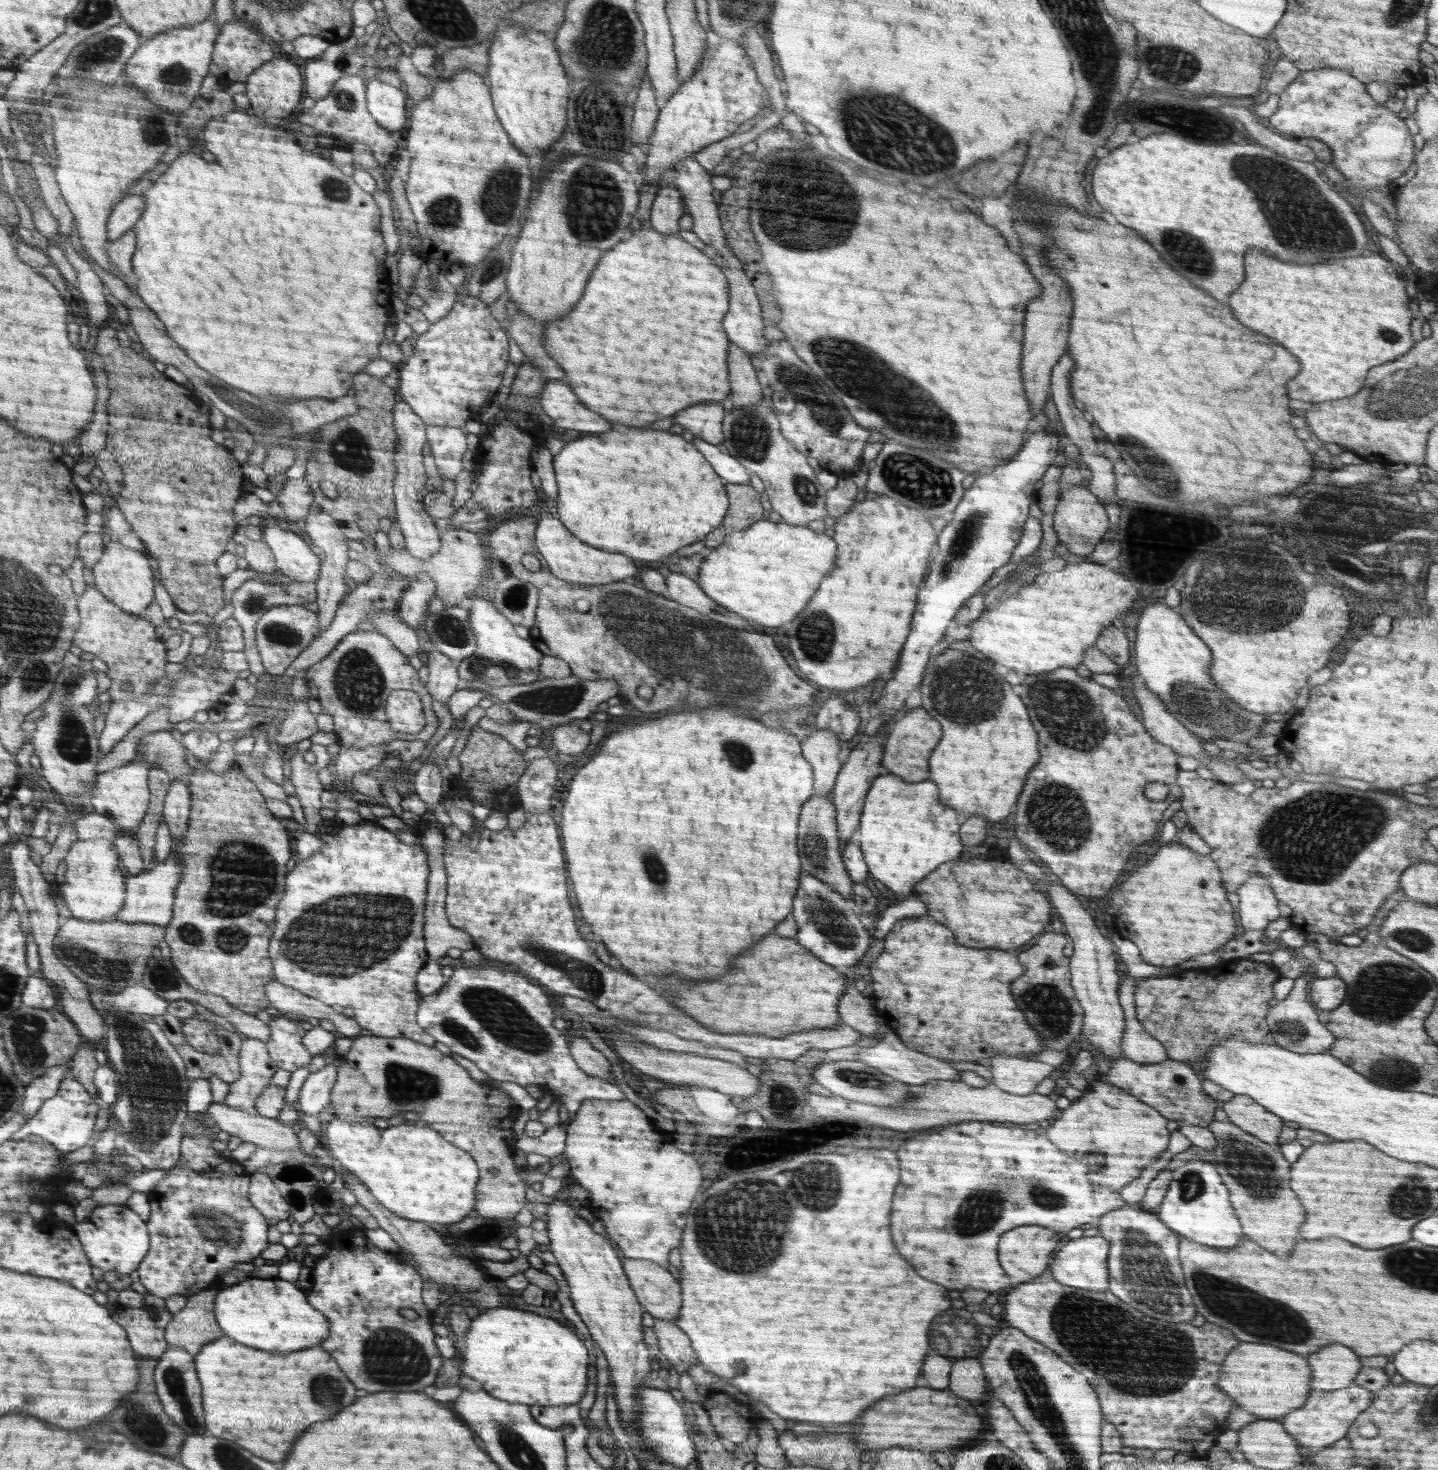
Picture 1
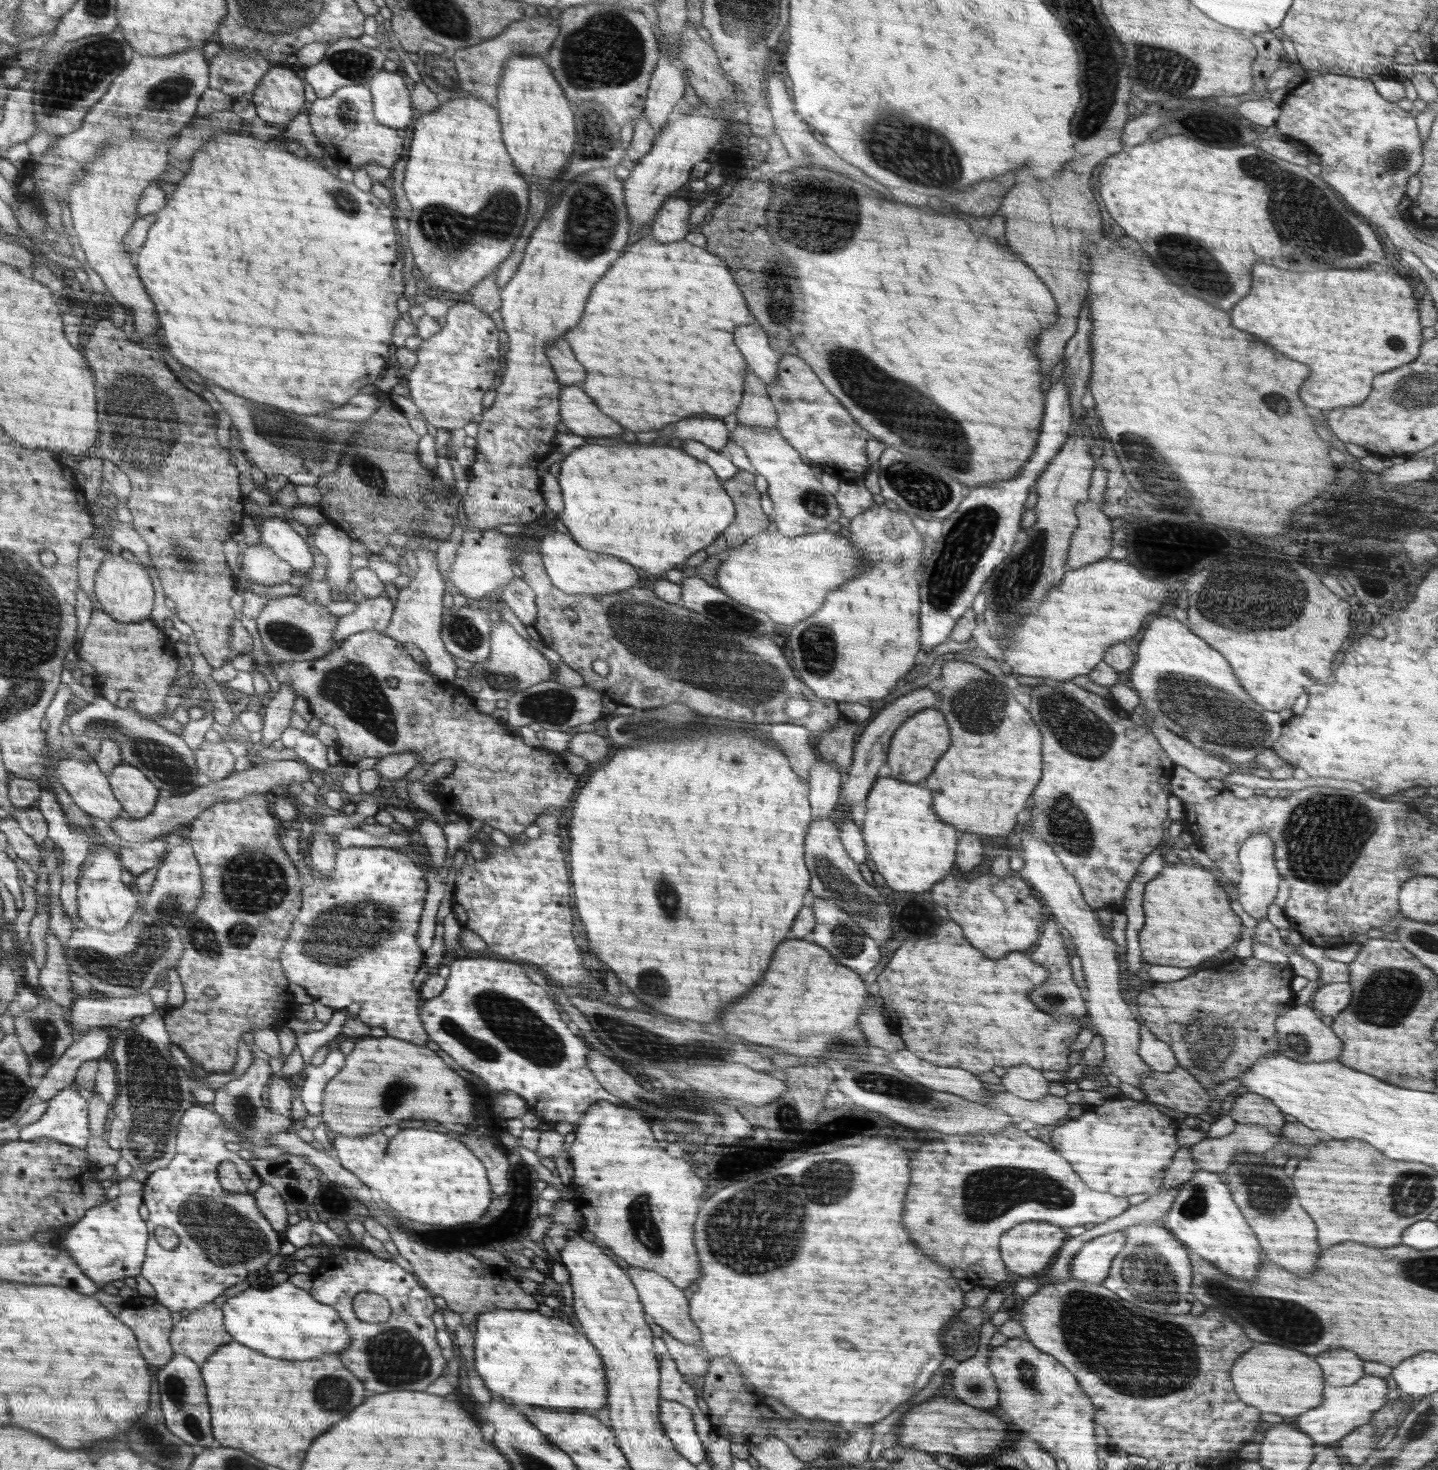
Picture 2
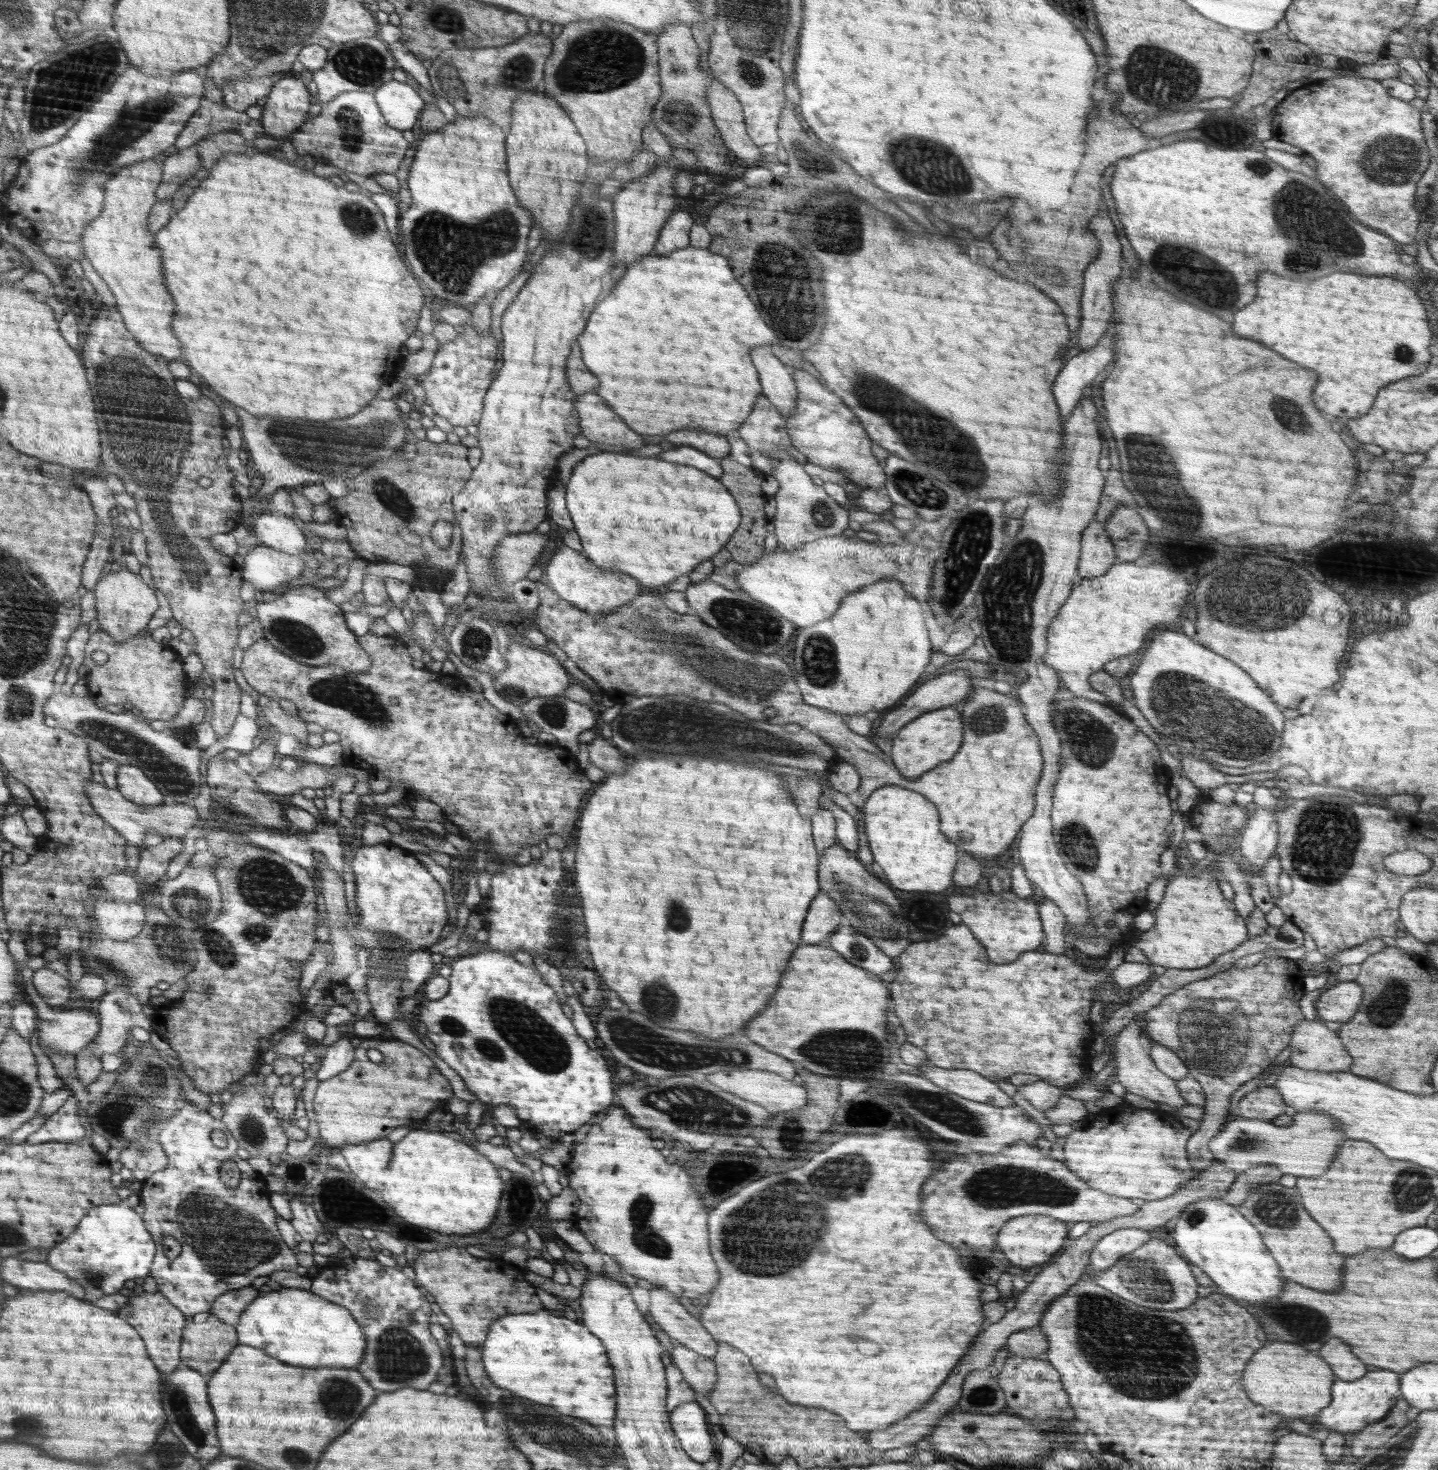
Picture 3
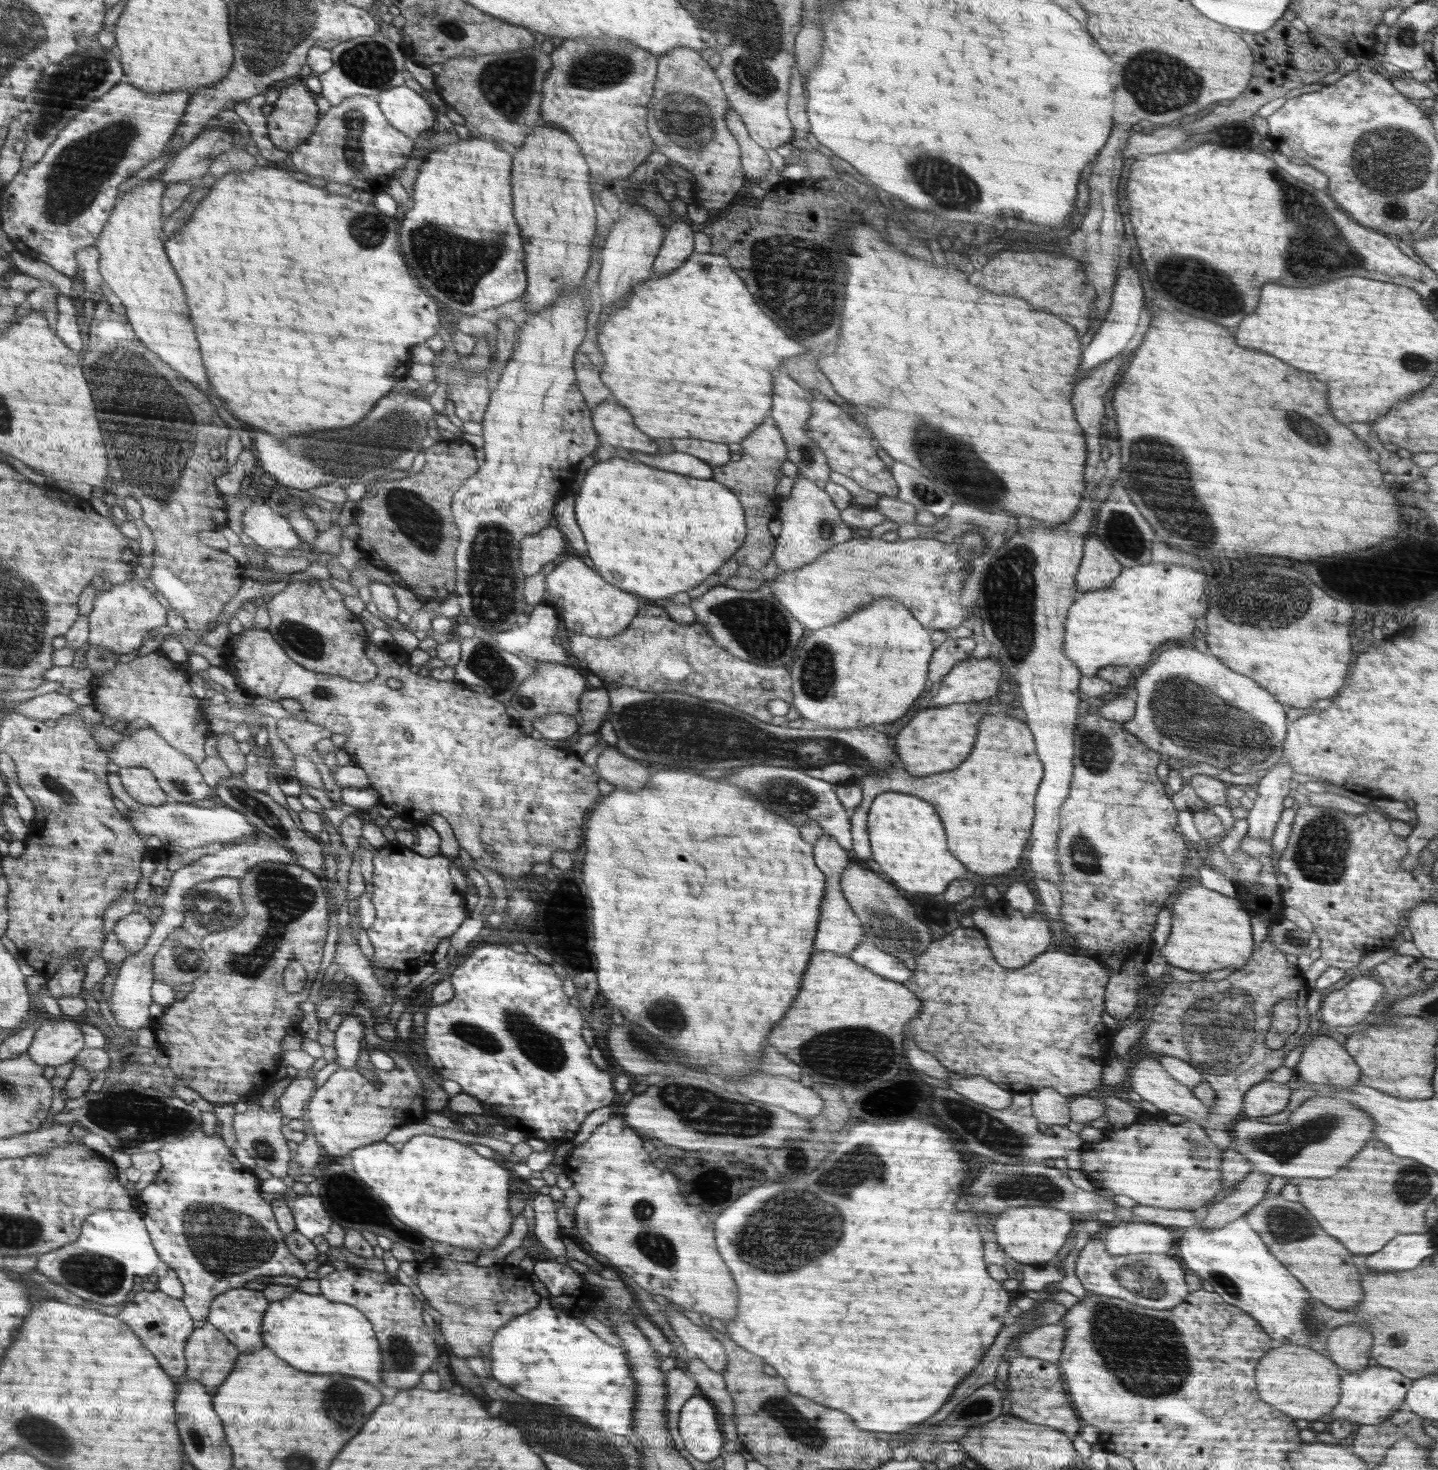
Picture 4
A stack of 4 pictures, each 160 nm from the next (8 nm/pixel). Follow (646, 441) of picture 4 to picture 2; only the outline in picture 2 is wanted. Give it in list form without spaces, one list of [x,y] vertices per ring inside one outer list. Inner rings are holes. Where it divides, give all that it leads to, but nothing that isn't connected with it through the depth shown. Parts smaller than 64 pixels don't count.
[[[566,386],[566,394],[562,394],[562,418],[578,436],[622,436],[622,426],[602,414],[594,400],[576,386]]]

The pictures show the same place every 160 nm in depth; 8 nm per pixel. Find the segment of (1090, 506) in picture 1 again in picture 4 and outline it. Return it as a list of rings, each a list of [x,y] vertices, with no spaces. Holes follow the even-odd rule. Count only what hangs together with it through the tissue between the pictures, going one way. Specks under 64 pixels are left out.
[[[1095,535],[1087,536],[1083,546],[1083,559],[1075,576],[1075,587],[1080,593],[1102,590],[1112,586],[1123,566]]]

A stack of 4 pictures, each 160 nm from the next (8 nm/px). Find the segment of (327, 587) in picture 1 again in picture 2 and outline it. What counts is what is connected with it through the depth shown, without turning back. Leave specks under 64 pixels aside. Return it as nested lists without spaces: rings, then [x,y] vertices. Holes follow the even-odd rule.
[[[326,522],[318,525],[310,540],[328,560],[325,581],[333,592],[332,602],[340,601],[338,591],[351,592],[352,588],[352,573],[350,571],[351,537],[330,522]]]

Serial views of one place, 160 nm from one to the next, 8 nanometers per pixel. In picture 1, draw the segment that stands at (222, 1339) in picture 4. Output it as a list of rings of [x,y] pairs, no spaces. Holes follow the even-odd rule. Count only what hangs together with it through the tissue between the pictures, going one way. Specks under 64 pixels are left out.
[[[211,1287],[187,1299],[182,1310],[173,1313],[172,1320],[165,1326],[165,1339],[170,1347],[179,1346],[198,1354],[200,1348],[222,1338],[222,1330],[214,1318],[218,1288]]]

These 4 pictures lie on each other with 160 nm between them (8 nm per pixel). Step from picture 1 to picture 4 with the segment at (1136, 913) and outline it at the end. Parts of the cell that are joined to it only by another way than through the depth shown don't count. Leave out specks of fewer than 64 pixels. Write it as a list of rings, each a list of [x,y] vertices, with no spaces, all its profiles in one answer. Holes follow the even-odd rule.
[[[1190,886],[1180,892],[1172,902],[1172,932],[1167,938],[1168,944],[1160,948],[1160,954],[1169,965],[1194,972],[1212,972],[1220,969],[1234,968],[1240,970],[1254,950],[1250,917],[1238,898],[1230,898],[1204,886]]]

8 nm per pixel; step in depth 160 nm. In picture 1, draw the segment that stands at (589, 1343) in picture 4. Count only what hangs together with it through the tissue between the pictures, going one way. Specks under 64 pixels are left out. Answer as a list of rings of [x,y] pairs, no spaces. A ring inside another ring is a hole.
[[[494,1308],[472,1320],[466,1336],[462,1372],[482,1384],[488,1394],[506,1402],[560,1406],[576,1404],[588,1386],[588,1350],[582,1340],[556,1320],[530,1311]]]

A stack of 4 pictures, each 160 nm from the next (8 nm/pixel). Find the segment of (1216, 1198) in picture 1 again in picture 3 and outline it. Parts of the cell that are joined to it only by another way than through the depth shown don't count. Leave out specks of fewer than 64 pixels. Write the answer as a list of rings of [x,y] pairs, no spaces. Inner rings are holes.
[[[1213,1196],[1210,1198],[1198,1198],[1198,1202],[1191,1202],[1190,1206],[1186,1208],[1186,1212],[1182,1210],[1180,1216],[1175,1218],[1174,1232],[1172,1238],[1176,1242],[1176,1250],[1188,1262],[1201,1268],[1211,1281],[1217,1285],[1219,1292],[1235,1298],[1235,1300],[1244,1300],[1250,1304],[1260,1304],[1260,1302],[1268,1302],[1273,1300],[1274,1296],[1278,1296],[1282,1292],[1284,1280],[1280,1274],[1280,1268],[1274,1262],[1272,1254],[1264,1244],[1262,1244],[1262,1236],[1258,1234],[1256,1227],[1240,1212],[1236,1206],[1232,1206],[1227,1202],[1222,1202],[1222,1197],[1214,1200]]]

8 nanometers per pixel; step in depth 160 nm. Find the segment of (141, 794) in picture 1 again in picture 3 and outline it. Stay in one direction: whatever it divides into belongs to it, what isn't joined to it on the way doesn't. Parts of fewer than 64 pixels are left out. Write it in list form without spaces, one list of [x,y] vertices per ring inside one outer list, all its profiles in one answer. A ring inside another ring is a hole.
[[[121,765],[117,770],[117,790],[130,802],[153,807],[162,804],[162,793],[140,770],[132,765]]]

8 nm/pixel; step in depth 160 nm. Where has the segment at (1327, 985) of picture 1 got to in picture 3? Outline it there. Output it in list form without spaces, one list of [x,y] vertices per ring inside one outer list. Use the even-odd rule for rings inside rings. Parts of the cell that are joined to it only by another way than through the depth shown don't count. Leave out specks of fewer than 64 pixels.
[[[1354,980],[1329,985],[1315,1002],[1321,1022],[1350,1022],[1360,1006],[1363,988]]]

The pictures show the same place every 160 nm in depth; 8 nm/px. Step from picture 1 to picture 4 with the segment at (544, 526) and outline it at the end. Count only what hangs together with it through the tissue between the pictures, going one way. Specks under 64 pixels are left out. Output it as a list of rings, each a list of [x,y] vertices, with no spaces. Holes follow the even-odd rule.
[[[570,556],[556,565],[545,579],[550,594],[549,605],[561,615],[563,629],[578,635],[610,638],[626,631],[637,617],[640,606],[636,595],[606,584],[604,578],[594,568],[588,567],[579,556]]]

